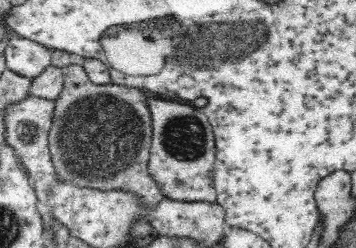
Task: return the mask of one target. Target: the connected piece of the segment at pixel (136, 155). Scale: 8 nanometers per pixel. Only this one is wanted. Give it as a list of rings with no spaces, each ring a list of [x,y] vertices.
[[[77,64],[62,68],[64,87],[54,100],[52,127],[48,134],[48,148],[56,170],[56,176],[62,182],[70,182],[79,188],[97,190],[124,190],[132,192],[142,200],[144,206],[157,208],[164,195],[148,171],[150,146],[152,143],[151,112],[148,98],[151,94],[135,87],[118,84],[95,84],[86,70]]]

